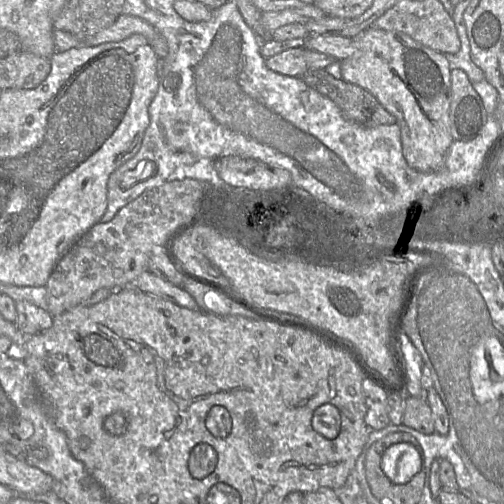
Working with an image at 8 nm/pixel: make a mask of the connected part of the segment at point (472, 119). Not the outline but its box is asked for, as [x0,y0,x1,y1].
[449,69,487,140]

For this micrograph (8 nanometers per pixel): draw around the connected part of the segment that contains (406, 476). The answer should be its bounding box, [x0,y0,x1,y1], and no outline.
[381,443,423,484]

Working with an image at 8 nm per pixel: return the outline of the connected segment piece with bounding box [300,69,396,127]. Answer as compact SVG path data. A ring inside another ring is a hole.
M308 69L300 78L307 86L330 98L349 121L365 127L396 123L396 118L369 91L336 79L325 69Z

